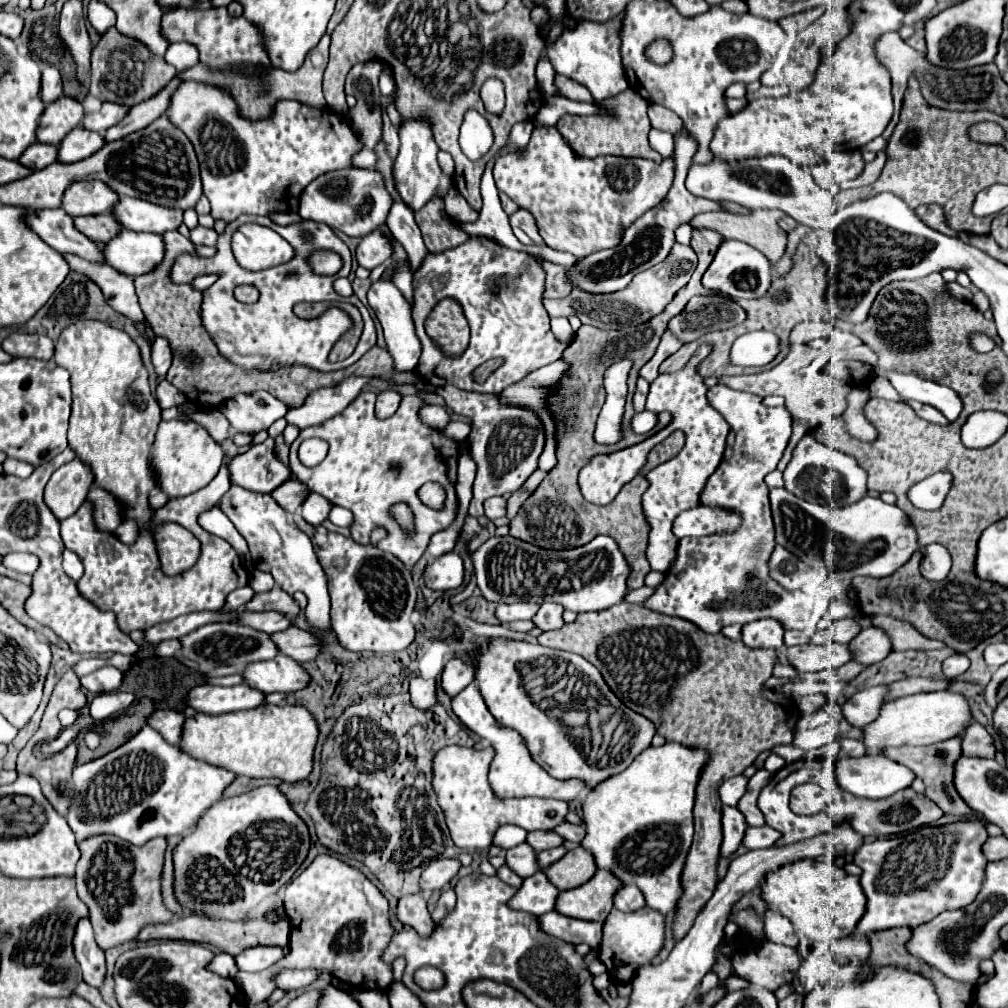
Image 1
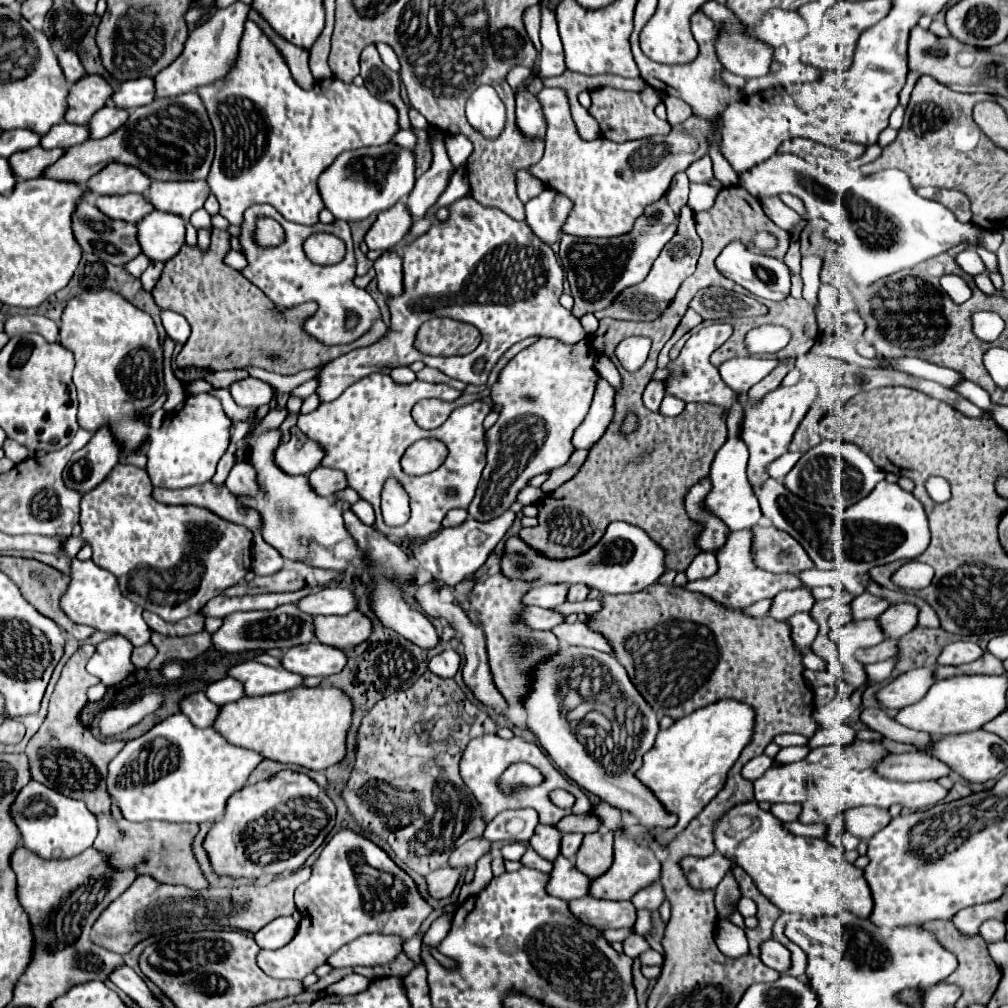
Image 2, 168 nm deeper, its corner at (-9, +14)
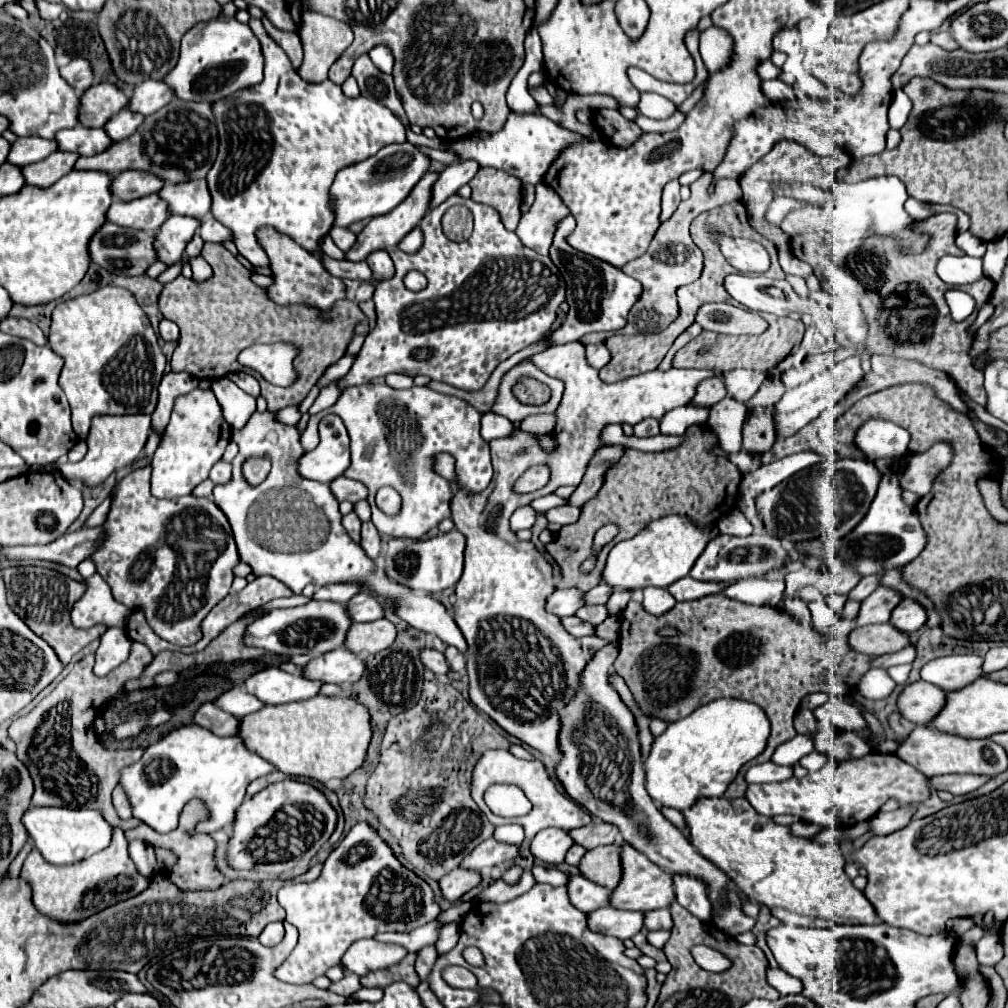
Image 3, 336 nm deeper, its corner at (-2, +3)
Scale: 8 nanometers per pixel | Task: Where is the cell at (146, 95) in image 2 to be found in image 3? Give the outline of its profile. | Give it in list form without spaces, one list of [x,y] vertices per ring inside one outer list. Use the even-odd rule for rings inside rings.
[[[143,81],[133,89],[133,97],[129,99],[129,109],[133,113],[151,115],[157,109],[165,107],[171,97],[173,91],[163,81]]]

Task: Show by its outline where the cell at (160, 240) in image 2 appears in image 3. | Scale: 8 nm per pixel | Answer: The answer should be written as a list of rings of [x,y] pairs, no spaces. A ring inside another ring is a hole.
[[[169,215],[165,219],[165,225],[161,225],[161,229],[157,229],[155,233],[153,247],[157,249],[157,261],[169,267],[175,265],[181,259],[185,245],[195,235],[197,227],[199,227],[197,219],[183,215]]]

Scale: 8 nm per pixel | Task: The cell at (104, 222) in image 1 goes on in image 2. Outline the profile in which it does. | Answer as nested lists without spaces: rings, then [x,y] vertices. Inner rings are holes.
[[[124,194],[124,196],[98,196],[96,206],[108,214],[110,218],[124,220],[124,222],[140,222],[144,216],[148,216],[154,206],[148,198],[140,194]]]

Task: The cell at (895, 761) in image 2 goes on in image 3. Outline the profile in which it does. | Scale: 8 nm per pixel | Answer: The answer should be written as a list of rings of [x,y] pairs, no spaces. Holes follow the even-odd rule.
[[[937,775],[927,779],[929,785],[933,785],[937,791],[949,791],[953,795],[965,795],[981,787],[989,777],[979,775]]]

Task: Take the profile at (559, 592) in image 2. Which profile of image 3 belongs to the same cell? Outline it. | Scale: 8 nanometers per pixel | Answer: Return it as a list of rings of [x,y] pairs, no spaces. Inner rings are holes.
[[[561,589],[553,591],[545,601],[545,611],[553,613],[557,617],[575,615],[575,611],[581,607],[581,591],[577,589]]]

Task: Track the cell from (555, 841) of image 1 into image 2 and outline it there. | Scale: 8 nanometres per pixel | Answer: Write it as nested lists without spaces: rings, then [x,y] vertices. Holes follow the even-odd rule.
[[[572,814],[572,816],[568,816],[568,818],[562,818],[556,828],[558,828],[562,834],[568,834],[568,832],[590,834],[590,832],[598,832],[598,828],[600,828],[600,818],[594,816],[594,814]]]

